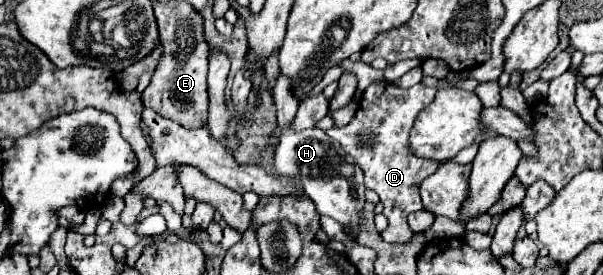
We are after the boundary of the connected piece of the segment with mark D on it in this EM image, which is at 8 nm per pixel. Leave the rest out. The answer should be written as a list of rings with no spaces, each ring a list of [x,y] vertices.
[[[388,82],[370,84],[364,92],[354,120],[344,128],[330,128],[326,134],[336,140],[346,154],[350,154],[356,164],[362,168],[366,178],[366,188],[374,190],[380,196],[384,206],[384,216],[388,218],[388,228],[382,232],[384,242],[406,244],[412,238],[406,216],[410,212],[422,210],[422,200],[418,188],[426,176],[436,172],[440,166],[432,160],[420,160],[408,152],[408,132],[420,110],[432,104],[436,88],[416,84],[408,90],[402,90]]]

